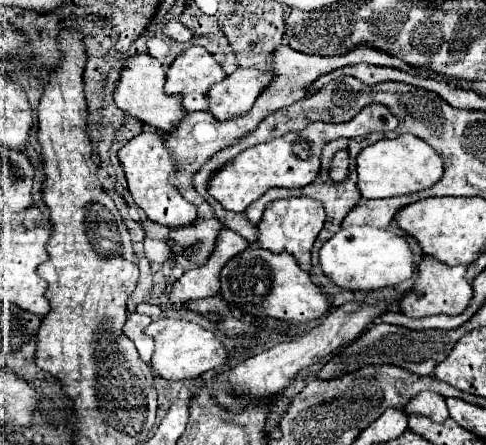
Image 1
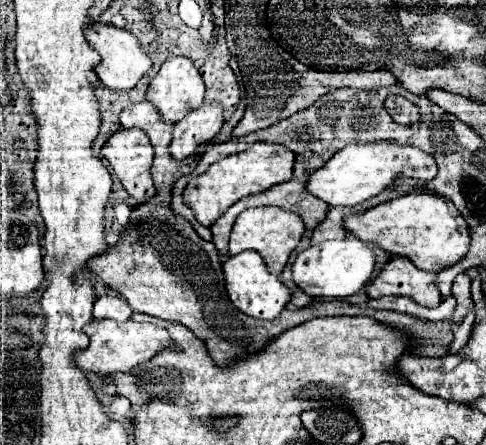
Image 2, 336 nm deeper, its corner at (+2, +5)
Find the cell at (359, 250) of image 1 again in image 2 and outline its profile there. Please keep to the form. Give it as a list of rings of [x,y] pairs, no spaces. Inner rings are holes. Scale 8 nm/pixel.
[[[351,236],[329,240],[303,250],[293,262],[293,282],[311,298],[347,298],[357,294],[373,276],[375,256],[367,242]]]

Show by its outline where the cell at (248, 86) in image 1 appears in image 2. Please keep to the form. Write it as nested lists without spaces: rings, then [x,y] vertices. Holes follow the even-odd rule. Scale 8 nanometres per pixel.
[[[203,104],[173,126],[169,154],[175,160],[185,160],[195,154],[197,146],[209,142],[223,126],[223,108],[219,104]]]

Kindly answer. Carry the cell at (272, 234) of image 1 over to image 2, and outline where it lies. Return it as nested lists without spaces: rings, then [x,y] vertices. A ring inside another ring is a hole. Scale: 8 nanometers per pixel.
[[[249,208],[249,210],[241,212],[233,224],[229,256],[235,256],[243,250],[255,250],[263,256],[269,272],[279,276],[287,264],[289,254],[293,252],[293,248],[301,240],[303,232],[305,232],[303,220],[299,216],[295,216],[293,212],[287,212],[281,208]]]

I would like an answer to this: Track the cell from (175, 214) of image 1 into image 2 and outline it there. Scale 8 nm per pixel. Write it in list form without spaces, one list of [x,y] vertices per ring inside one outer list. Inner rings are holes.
[[[117,130],[101,148],[101,156],[109,160],[123,188],[139,204],[155,196],[155,186],[149,174],[153,148],[143,130]]]

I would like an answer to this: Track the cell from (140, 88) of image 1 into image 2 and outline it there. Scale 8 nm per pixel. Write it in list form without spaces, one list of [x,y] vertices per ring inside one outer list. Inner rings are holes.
[[[89,20],[85,36],[87,36],[87,40],[91,42],[91,46],[101,56],[101,62],[97,64],[95,72],[99,76],[99,80],[107,88],[113,88],[113,90],[131,90],[151,70],[149,56],[139,48],[139,42],[137,42],[137,38],[131,32],[115,28],[115,26],[109,26],[109,24],[99,24],[99,22]]]

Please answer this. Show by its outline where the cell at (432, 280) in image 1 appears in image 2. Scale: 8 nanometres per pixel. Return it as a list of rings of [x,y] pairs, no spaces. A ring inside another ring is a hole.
[[[391,258],[367,286],[367,296],[409,296],[425,308],[437,308],[441,304],[435,274],[415,268],[407,258]]]

